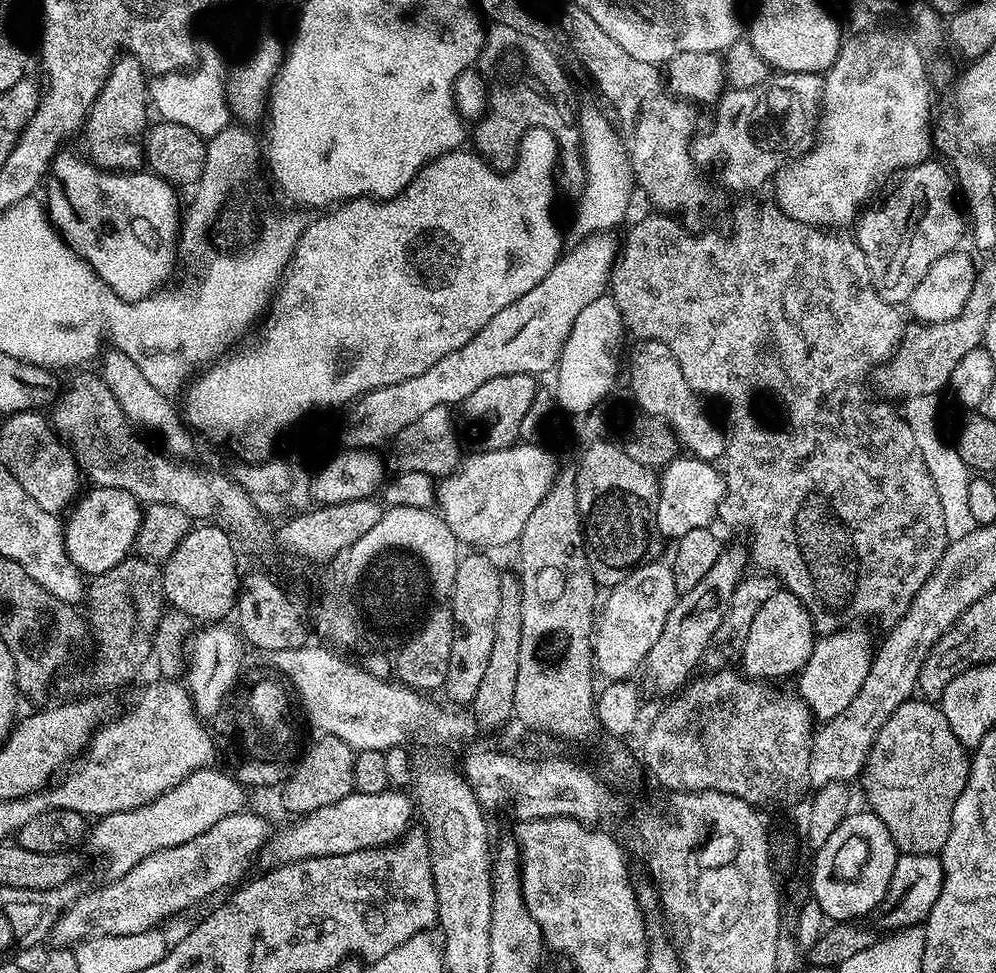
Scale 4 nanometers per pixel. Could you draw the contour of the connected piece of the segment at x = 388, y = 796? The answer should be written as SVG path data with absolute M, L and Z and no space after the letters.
M389 790L378 794L362 794L353 791L346 798L334 802L330 806L322 806L317 812L301 815L293 824L288 824L280 833L273 835L268 843L260 849L258 860L264 863L265 869L276 868L279 864L298 862L306 858L318 858L319 856L337 856L338 854L354 854L358 850L367 848L383 848L389 844L395 844L401 836L407 833L414 818L414 800L404 790Z

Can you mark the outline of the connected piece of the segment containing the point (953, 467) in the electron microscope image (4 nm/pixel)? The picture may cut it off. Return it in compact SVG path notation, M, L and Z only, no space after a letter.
M916 402L905 407L902 415L918 442L918 450L922 450L922 458L926 462L926 470L934 478L934 490L938 490L938 502L942 504L942 518L949 541L966 538L973 528L977 527L974 517L970 515L970 506L966 502L969 489L970 470L966 462L958 454L958 450L951 443L948 444L940 437L940 428L936 425L936 408L932 402Z

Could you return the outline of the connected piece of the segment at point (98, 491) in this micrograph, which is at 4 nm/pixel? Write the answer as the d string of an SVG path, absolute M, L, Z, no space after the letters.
M95 486L89 489L89 492L87 489L75 501L74 507L67 513L64 545L70 562L74 562L74 566L85 577L91 578L118 566L118 562L129 559L136 547L136 535L144 514L140 501L134 498L134 494L126 494L126 490Z

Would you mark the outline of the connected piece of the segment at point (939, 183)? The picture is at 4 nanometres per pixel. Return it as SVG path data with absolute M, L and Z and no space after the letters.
M929 158L904 169L895 177L892 193L881 204L865 207L854 224L854 239L862 254L866 254L874 290L883 300L897 306L907 305L926 270L938 258L957 251L960 239L966 236L966 216L956 205L958 188L953 173L937 160Z

